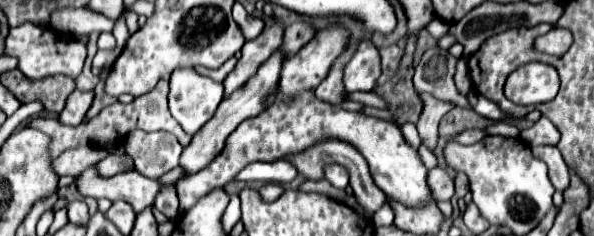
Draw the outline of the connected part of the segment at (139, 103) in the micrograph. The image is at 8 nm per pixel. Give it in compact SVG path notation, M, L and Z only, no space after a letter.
M159 81L157 89L153 89L151 93L147 95L141 95L141 97L135 97L133 103L129 105L123 105L119 101L115 101L113 105L105 107L95 119L89 119L85 123L81 123L77 129L69 129L65 125L59 125L57 119L33 119L31 121L31 127L35 129L41 129L43 133L49 133L49 137L53 137L53 157L57 157L59 153L63 153L65 149L71 149L71 147L79 147L79 145L87 145L87 143L93 143L93 145L99 145L103 141L121 141L127 133L131 133L133 129L143 129L143 131L169 131L177 137L177 141L181 145L189 145L191 137L177 125L177 121L173 121L171 113L169 113L169 107L167 107L167 83L165 81Z

